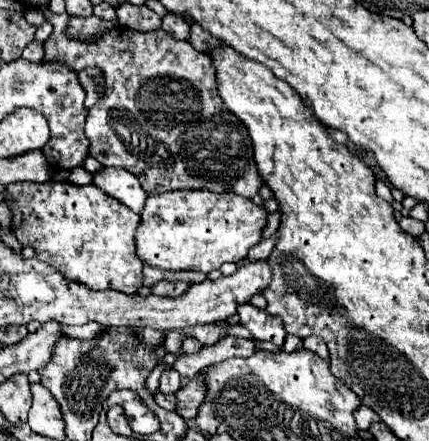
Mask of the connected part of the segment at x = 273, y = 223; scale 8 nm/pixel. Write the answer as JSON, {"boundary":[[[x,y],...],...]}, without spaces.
{"boundary":[[[276,211],[275,213],[270,214],[267,220],[266,228],[264,228],[262,232],[262,239],[270,238],[270,236],[273,236],[276,233],[280,224],[281,213]]]}

